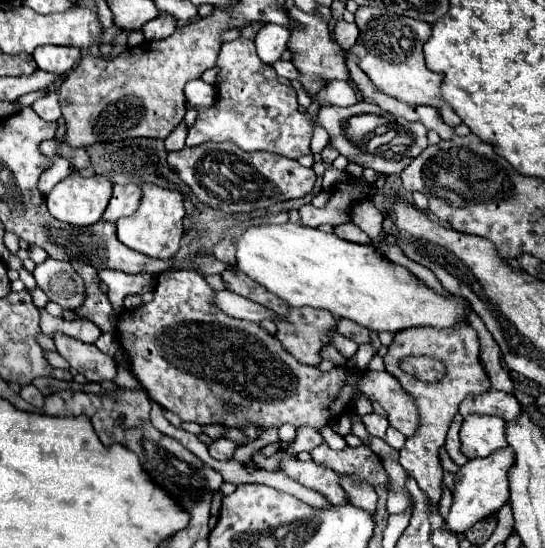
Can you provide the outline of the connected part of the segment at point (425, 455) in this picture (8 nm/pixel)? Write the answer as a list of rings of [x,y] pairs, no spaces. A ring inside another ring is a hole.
[[[459,321],[457,325],[453,325],[449,329],[441,329],[441,331],[435,327],[403,329],[403,331],[395,333],[395,339],[389,345],[389,353],[385,355],[385,369],[393,377],[399,379],[401,387],[405,389],[405,393],[409,393],[413,397],[415,407],[419,411],[419,427],[407,439],[405,447],[401,449],[399,463],[407,471],[407,475],[411,475],[419,483],[419,487],[427,493],[431,503],[437,505],[441,499],[441,483],[443,483],[443,467],[439,461],[439,449],[445,445],[445,435],[449,431],[449,423],[457,415],[459,403],[467,395],[481,395],[491,387],[489,377],[479,361],[479,337],[467,321]],[[419,355],[439,359],[447,369],[445,377],[437,383],[425,383],[421,379],[413,377],[411,373],[405,373],[399,367],[401,359],[419,357]]]

